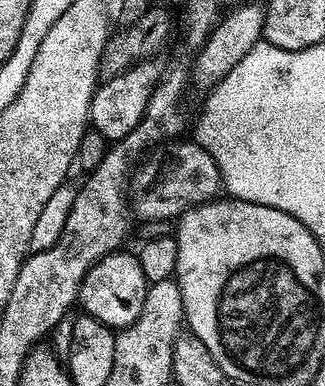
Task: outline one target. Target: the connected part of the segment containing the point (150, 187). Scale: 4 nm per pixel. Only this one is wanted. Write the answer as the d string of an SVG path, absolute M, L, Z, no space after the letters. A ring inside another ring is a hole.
M182 138L155 147L145 159L133 169L128 180L129 207L133 215L138 215L142 220L173 221L187 208L195 204L207 204L223 191L220 170L212 154L208 154L208 150L204 150L193 139Z

